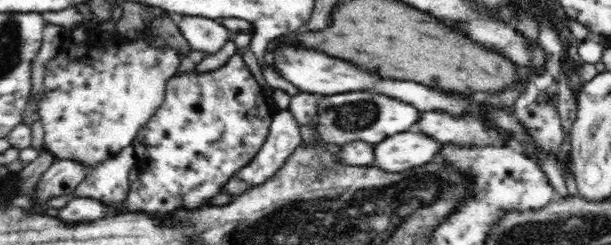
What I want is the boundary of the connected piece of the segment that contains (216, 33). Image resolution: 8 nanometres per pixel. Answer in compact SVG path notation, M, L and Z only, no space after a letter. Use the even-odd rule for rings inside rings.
M178 17L177 25L192 50L206 54L216 54L221 51L234 35L227 27L220 25L218 20L205 17Z

